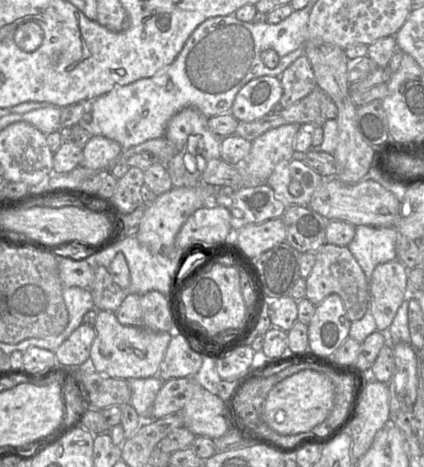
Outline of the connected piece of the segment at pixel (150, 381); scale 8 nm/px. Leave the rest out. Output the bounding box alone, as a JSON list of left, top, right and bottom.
[127,374,164,421]

